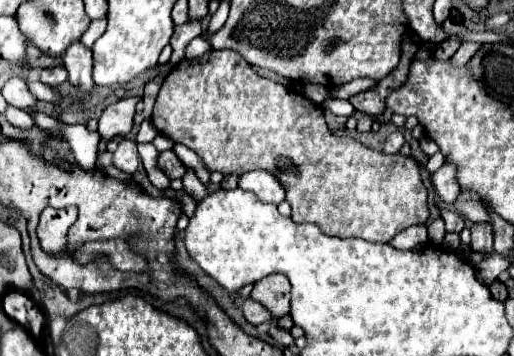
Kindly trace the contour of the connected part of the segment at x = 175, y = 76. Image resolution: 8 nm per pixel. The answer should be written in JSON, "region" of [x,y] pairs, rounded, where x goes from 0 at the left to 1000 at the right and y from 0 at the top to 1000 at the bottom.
{"region":[[[411,143],[387,166],[356,166],[317,228],[313,250],[309,250],[309,267],[305,267],[305,284],[302,284],[302,301],[298,301],[298,323],[294,323],[294,340],[298,351],[305,357],[305,368],[313,379],[325,379],[329,390],[337,390],[340,402],[356,402],[360,413],[368,413],[372,424],[379,424],[391,452],[399,458],[399,469],[407,480],[430,480],[434,492],[473,492],[473,486],[484,486],[484,480],[500,480],[500,475],[512,475],[512,480],[523,480],[531,486],[543,514],[554,525],[558,537],[558,565],[566,576],[566,615],[574,626],[613,626],[632,660],[652,660],[652,666],[663,666],[663,671],[679,671],[679,666],[702,666],[710,677],[733,677],[733,683],[757,683],[772,654],[780,654],[784,643],[800,638],[800,632],[811,632],[811,626],[831,626],[835,615],[835,587],[831,587],[831,531],[819,508],[819,492],[815,492],[815,463],[807,458],[807,447],[800,441],[784,441],[784,435],[753,435],[753,430],[737,430],[737,424],[726,424],[710,407],[702,407],[698,396],[683,390],[683,385],[660,385],[660,379],[648,379],[640,362],[636,362],[636,346],[632,346],[632,329],[628,329],[628,306],[625,295],[609,289],[605,278],[597,278],[586,256],[570,250],[570,244],[558,244],[558,239],[547,239],[547,233],[535,233],[535,228],[523,228],[523,222],[512,222],[504,216],[477,166],[469,166],[469,154],[453,149],[453,143]]]}

